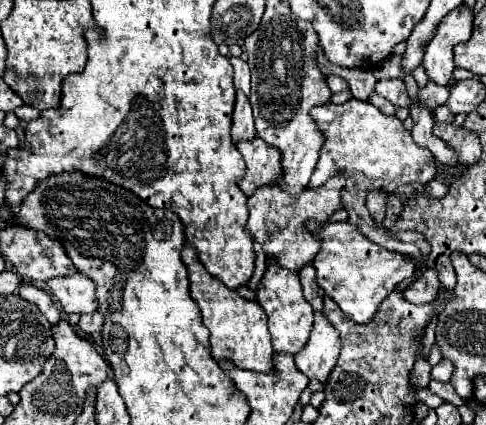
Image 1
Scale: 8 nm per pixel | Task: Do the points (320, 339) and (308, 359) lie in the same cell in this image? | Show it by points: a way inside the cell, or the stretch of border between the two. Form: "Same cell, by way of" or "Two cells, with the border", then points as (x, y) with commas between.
Same cell, by way of (318, 349)

